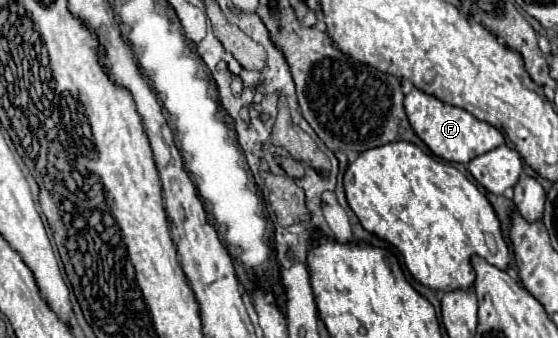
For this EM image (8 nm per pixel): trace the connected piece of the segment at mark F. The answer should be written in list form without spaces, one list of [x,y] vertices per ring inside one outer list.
[[[415,87],[409,95],[405,95],[405,111],[407,111],[413,131],[429,147],[429,151],[451,163],[469,163],[477,155],[491,151],[491,147],[499,147],[505,143],[501,131],[495,129],[493,125],[479,121],[473,115],[469,115],[467,111],[447,105],[447,103],[439,101],[437,97],[427,95]]]

